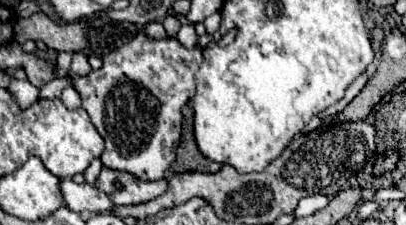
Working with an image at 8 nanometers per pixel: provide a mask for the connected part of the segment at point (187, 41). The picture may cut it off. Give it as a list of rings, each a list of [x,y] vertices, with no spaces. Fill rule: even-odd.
[[[183,24],[181,30],[177,32],[177,40],[179,40],[185,48],[195,48],[195,46],[197,46],[195,26],[193,26],[193,24]]]

